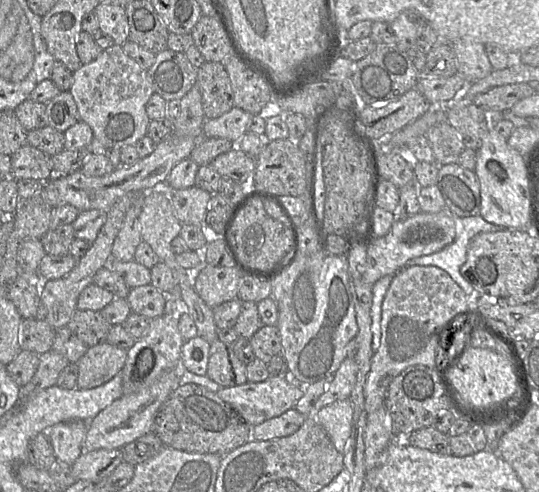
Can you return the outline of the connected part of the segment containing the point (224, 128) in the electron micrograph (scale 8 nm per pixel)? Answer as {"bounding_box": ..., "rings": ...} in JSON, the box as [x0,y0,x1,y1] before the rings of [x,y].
{"bounding_box":[203,106,252,144],"rings":[[[234,106],[217,118],[206,119],[203,123],[203,134],[205,137],[226,138],[236,144],[248,132],[248,123],[252,115]]]}

